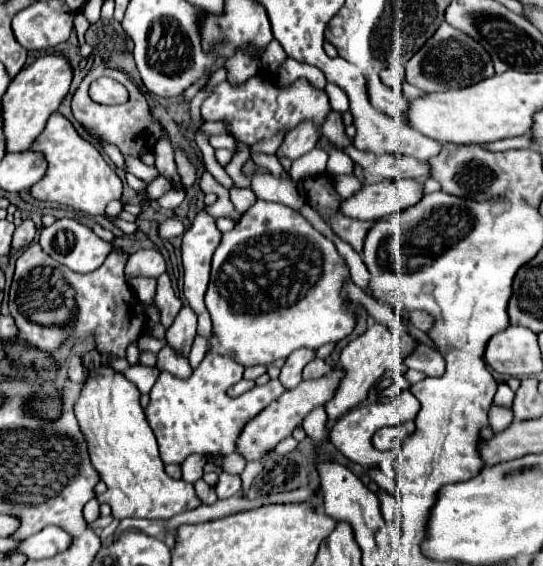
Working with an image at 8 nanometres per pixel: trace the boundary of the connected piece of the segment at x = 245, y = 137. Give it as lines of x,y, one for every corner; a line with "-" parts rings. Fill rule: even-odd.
257,73
241,85
221,81
211,89
211,95
203,99
201,113
205,121
221,121
229,135
245,145
255,145
275,133
287,133
301,121
313,121
317,129
323,127
331,113
329,97
323,89
315,89
307,79
297,79
291,85
279,85
271,75

